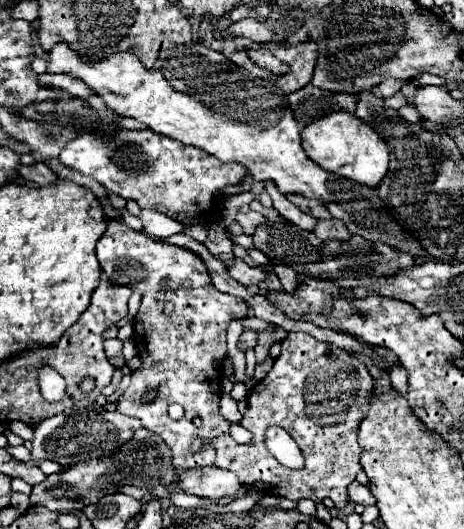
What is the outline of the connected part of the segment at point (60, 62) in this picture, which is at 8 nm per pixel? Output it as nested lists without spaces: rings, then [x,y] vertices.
[[[66,42],[54,44],[46,56],[48,72],[80,78],[118,116],[130,116],[150,130],[196,146],[222,162],[240,162],[256,180],[276,182],[282,194],[302,194],[322,200],[330,214],[346,224],[350,234],[360,234],[374,242],[388,242],[412,256],[422,256],[422,246],[388,218],[376,190],[326,172],[306,156],[298,144],[302,128],[296,126],[286,94],[268,80],[236,66],[220,52],[202,44],[198,44],[198,50],[176,46],[168,50],[168,58],[160,58],[150,70],[144,68],[132,52],[88,60],[76,54]]]

